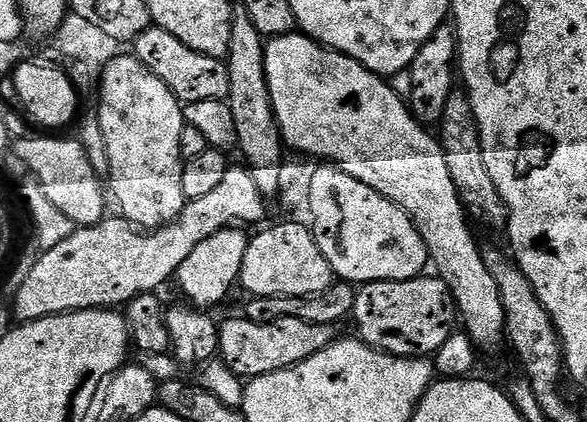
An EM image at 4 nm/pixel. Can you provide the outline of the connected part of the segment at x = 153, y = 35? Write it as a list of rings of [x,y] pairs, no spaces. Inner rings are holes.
[[[154,27],[135,38],[133,48],[135,48],[133,49],[135,58],[145,67],[149,67],[149,71],[153,71],[153,75],[157,75],[157,79],[161,79],[161,83],[165,83],[165,87],[169,87],[169,91],[173,91],[173,95],[181,103],[201,99],[227,101],[229,71],[226,60],[201,55],[197,51],[185,47],[185,43],[181,43],[181,39],[169,35],[169,31]]]

